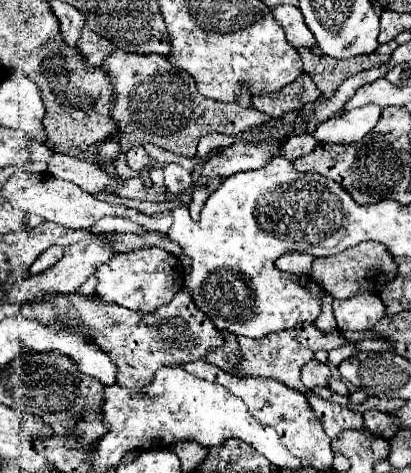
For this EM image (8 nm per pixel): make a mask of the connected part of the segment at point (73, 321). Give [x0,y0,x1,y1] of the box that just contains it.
[20,288,224,390]

